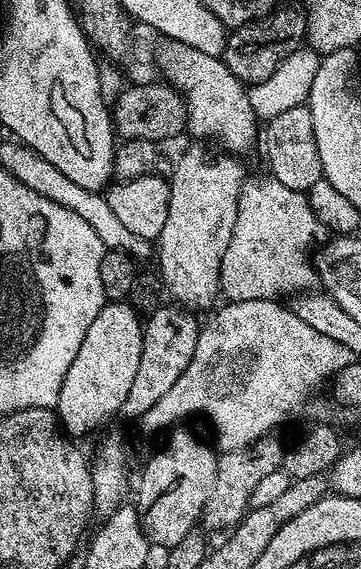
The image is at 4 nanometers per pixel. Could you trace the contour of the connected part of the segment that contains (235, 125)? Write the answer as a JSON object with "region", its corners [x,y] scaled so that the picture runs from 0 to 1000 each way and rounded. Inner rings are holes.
{"region":[[[474,72],[468,77],[460,77],[460,83],[452,88],[443,88],[443,130],[452,139],[507,172],[515,174],[515,199],[521,202],[521,236],[529,236],[537,241],[537,246],[560,246],[548,243],[607,243],[615,248],[612,262],[626,267],[659,267],[648,264],[693,264],[704,257],[704,248],[717,248],[720,243],[720,214],[715,221],[715,207],[704,202],[704,186],[693,181],[693,172],[681,163],[687,163],[684,153],[659,139],[654,134],[643,134],[643,127],[629,120],[623,107],[615,102],[590,102],[587,98],[565,98],[565,91],[543,91],[532,84],[521,84],[510,77],[496,74]]]}

